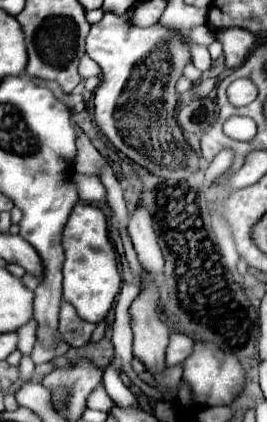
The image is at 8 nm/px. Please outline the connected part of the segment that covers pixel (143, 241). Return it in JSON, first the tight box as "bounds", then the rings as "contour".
{"bounds":[127,206,165,276],"contour":[[[139,206],[131,214],[127,230],[129,230],[131,242],[133,242],[135,250],[137,250],[137,256],[139,256],[139,262],[141,262],[143,270],[151,272],[151,276],[163,274],[165,260],[158,243],[159,239],[155,234],[155,230],[153,230],[151,214],[143,206]]]}

